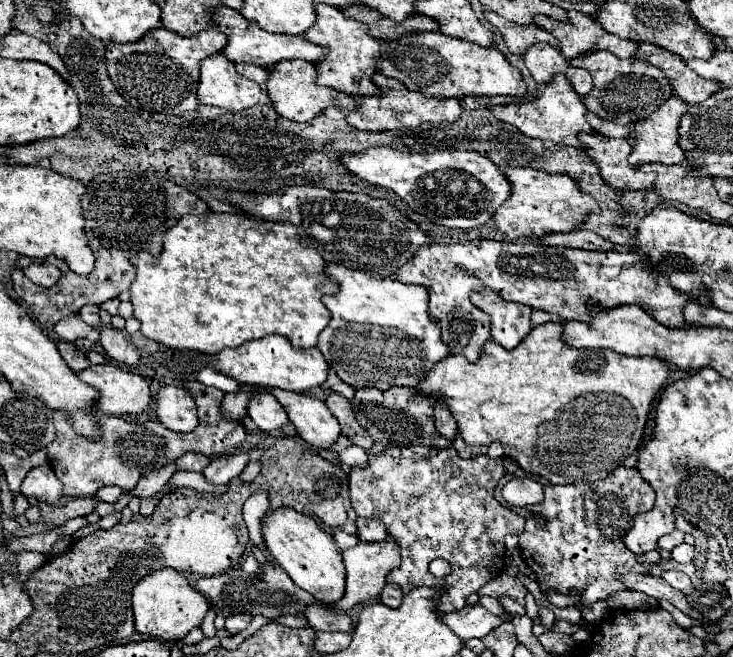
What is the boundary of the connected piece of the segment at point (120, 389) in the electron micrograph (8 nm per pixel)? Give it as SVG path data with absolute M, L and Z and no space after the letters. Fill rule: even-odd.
M105 362L99 366L89 366L83 372L77 372L77 376L89 384L91 388L95 388L99 392L97 400L95 400L95 410L101 414L113 414L113 416L121 416L121 414L141 414L143 410L149 408L151 402L151 390L149 384L145 382L143 376L131 372L131 370L123 370L113 362Z

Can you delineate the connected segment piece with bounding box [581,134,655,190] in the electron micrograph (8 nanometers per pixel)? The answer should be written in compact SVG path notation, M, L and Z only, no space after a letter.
M581 134L585 152L599 164L607 184L621 190L651 190L655 174L645 174L627 162L631 154L629 140L615 140L603 134Z

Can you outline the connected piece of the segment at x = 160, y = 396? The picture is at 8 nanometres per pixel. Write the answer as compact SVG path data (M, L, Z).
M161 386L157 390L155 416L173 432L193 432L197 426L195 400L179 386Z

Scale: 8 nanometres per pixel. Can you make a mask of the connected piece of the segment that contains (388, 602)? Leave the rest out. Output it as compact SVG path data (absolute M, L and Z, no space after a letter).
M387 584L387 586L383 588L383 592L381 592L381 602L383 602L385 606L389 606L389 608L399 608L401 600L403 600L403 594L401 594L401 588L399 588L399 586Z

